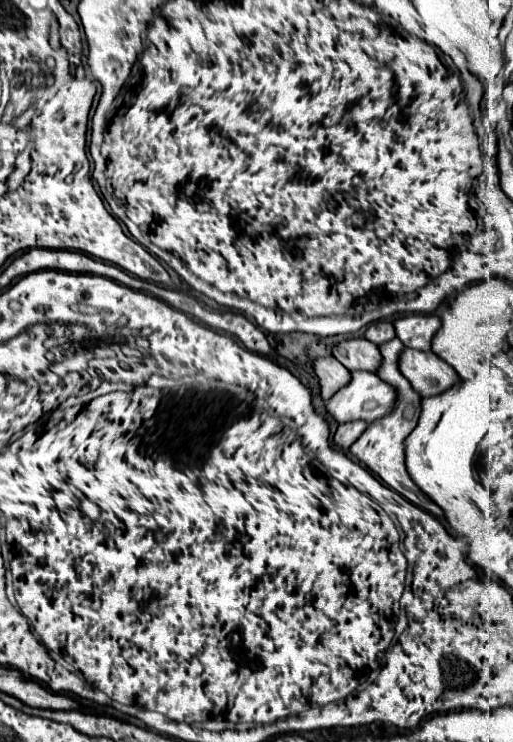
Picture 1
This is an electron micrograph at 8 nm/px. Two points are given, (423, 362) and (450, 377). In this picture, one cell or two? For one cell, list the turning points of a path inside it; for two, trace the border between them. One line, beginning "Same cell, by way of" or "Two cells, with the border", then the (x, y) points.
Same cell, by way of (436, 373)

